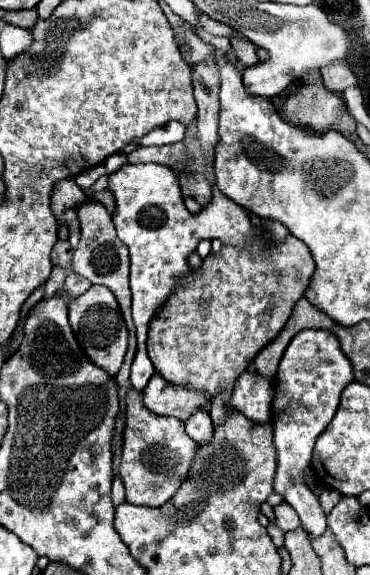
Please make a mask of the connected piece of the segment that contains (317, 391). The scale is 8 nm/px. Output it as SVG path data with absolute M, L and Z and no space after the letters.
M301 330L287 346L279 370L275 374L275 396L273 396L273 430L275 430L275 450L277 450L277 474L275 492L285 498L287 504L295 508L301 518L303 528L319 538L325 528L325 512L321 510L319 498L305 486L303 474L311 464L315 438L333 420L341 392L353 382L351 362L341 352L339 340L327 330Z

